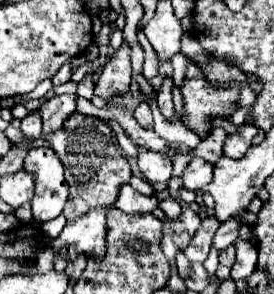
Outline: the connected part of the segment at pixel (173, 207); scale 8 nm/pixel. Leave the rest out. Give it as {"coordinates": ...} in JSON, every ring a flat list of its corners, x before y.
{"coordinates":[[170,197,159,203,158,207,164,211,164,213,170,219,178,219,180,213,182,213,182,207]]}

